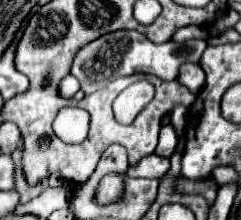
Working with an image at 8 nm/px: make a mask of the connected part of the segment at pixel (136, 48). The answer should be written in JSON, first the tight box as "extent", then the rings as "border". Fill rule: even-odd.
{"extent":[71,30,207,94],"border":[[[117,30],[99,36],[97,40],[81,46],[73,58],[71,74],[79,80],[81,90],[85,94],[93,94],[101,88],[105,88],[109,82],[117,80],[119,76],[129,76],[135,72],[153,74],[161,80],[173,80],[177,78],[179,66],[185,62],[199,62],[207,42],[201,38],[193,38],[187,42],[165,42],[165,44],[153,44],[137,30]]]}

